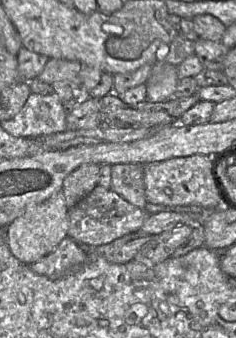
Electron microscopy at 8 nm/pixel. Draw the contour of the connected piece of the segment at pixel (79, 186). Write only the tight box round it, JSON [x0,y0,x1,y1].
[61,163,100,210]

